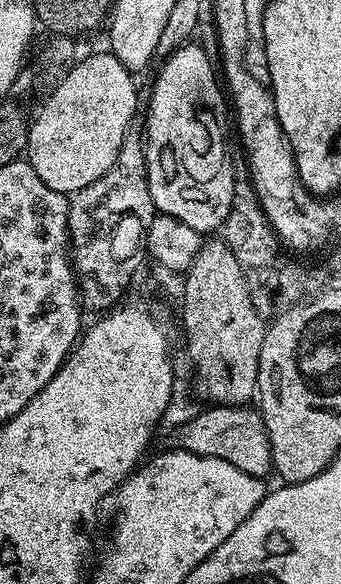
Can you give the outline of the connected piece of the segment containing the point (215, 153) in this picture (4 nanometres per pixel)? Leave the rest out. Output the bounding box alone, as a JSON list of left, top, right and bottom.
[143,46,235,233]

